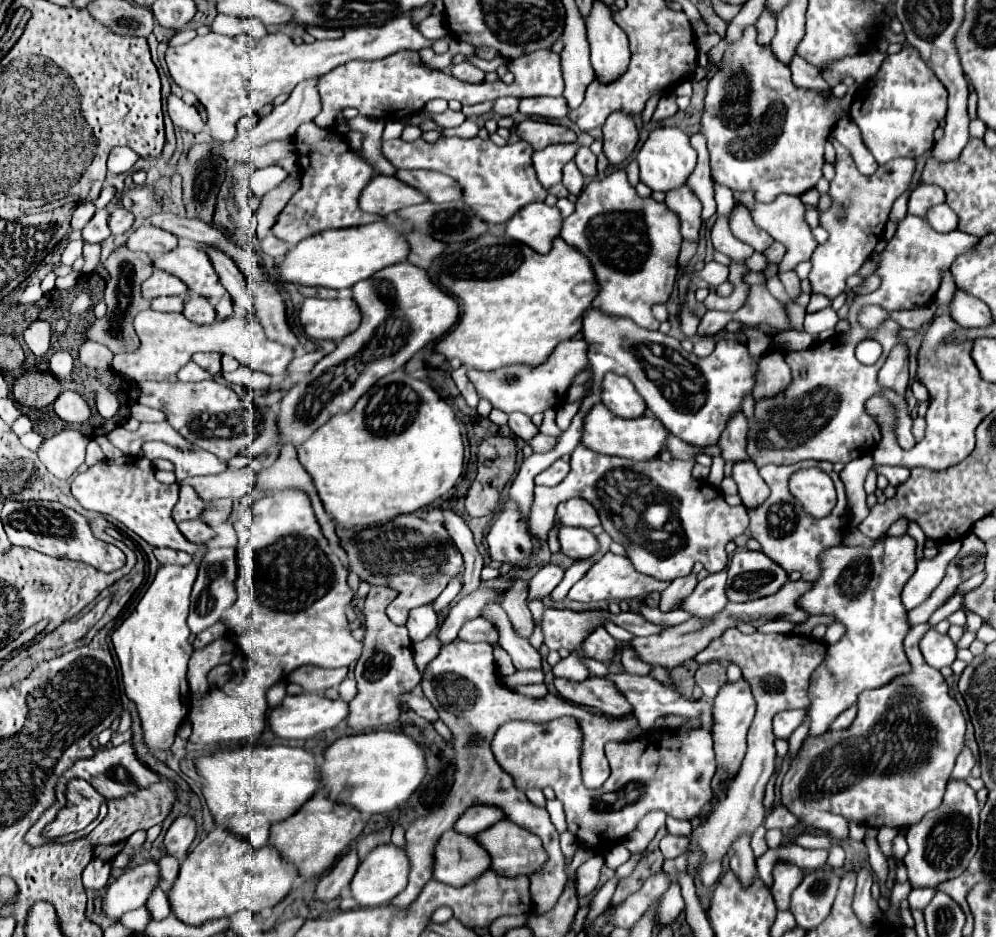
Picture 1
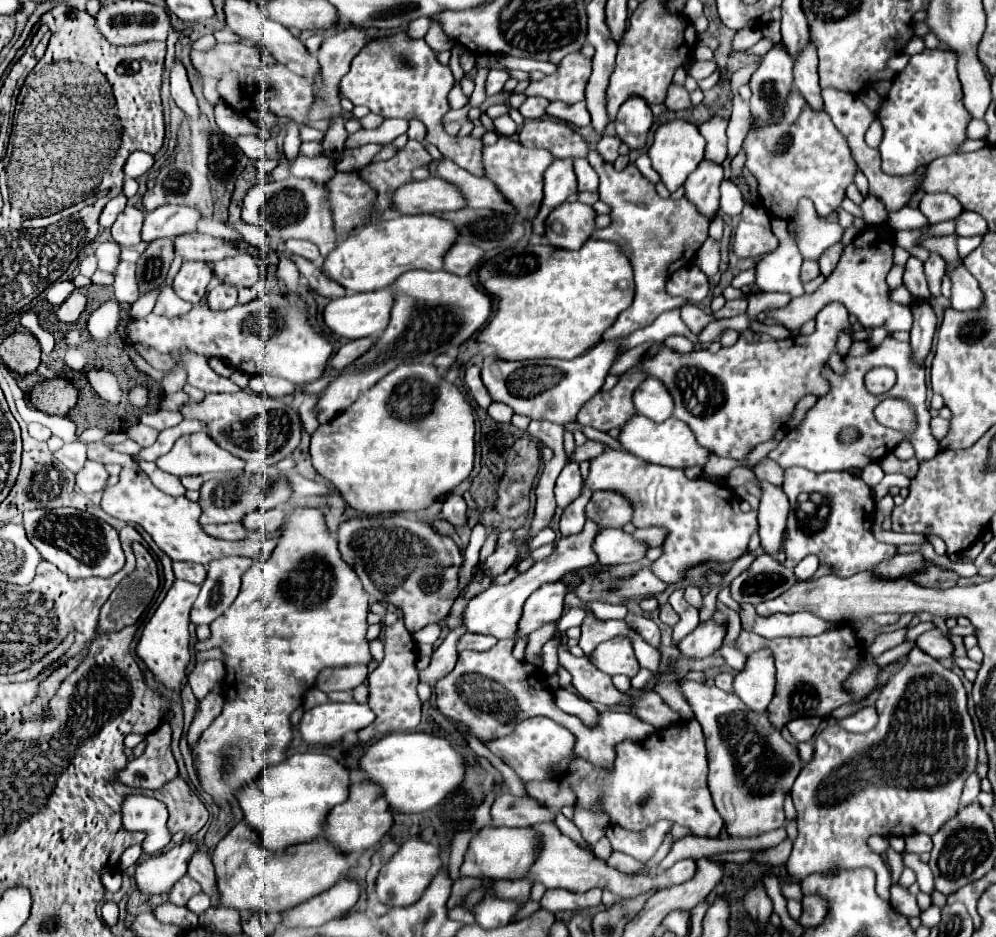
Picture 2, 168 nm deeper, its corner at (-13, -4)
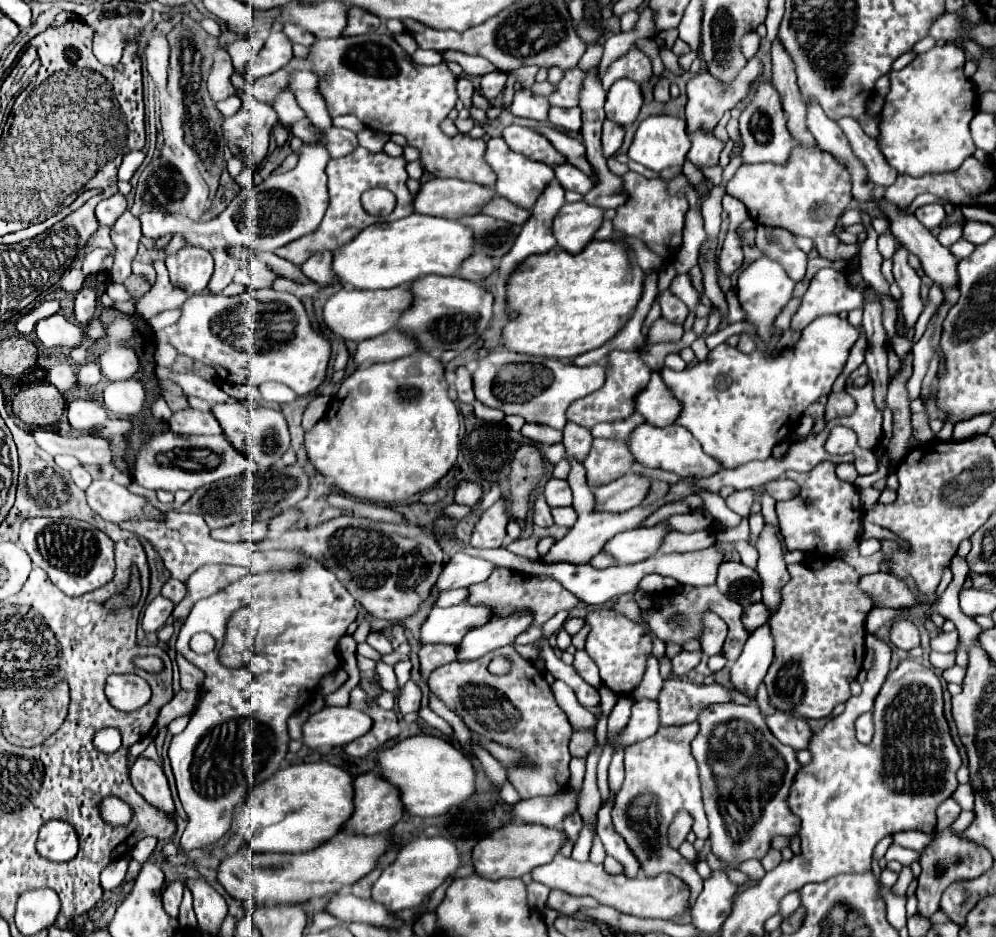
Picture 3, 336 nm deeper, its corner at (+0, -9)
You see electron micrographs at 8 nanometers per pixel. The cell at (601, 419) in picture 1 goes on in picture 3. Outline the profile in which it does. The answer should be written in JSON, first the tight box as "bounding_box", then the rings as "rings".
{"bounding_box":[629,424,721,478],"rings":[[[641,424],[629,436],[629,448],[631,448],[631,454],[635,456],[635,460],[639,464],[643,464],[647,468],[661,468],[661,470],[667,470],[667,472],[669,470],[683,470],[683,474],[677,474],[681,478],[685,478],[685,476],[703,478],[703,476],[713,476],[715,472],[721,470],[721,462],[715,460],[713,456],[705,454],[701,444],[693,438],[693,434],[679,424],[671,424],[671,426],[665,426],[665,428]]]}

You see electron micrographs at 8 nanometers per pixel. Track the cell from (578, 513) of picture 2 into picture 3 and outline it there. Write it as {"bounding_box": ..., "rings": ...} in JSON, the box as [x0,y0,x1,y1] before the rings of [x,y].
{"bounding_box":[551,506,577,528],"rings":[[[571,506],[569,508],[555,508],[555,510],[551,510],[551,514],[555,518],[555,524],[567,526],[567,528],[571,528],[577,520],[577,512]]]}

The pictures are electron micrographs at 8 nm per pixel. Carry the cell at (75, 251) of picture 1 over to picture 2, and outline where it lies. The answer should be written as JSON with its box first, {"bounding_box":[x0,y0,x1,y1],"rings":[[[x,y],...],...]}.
{"bounding_box":[96,241,120,273],"rings":[[[106,241],[96,249],[96,259],[98,259],[98,269],[112,273],[114,267],[118,265],[118,255],[120,255],[120,245],[114,241]]]}

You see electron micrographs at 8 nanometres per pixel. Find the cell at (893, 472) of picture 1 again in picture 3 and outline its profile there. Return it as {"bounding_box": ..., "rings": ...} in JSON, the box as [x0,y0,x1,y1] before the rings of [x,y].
{"bounding_box":[855,448,877,474],"rings":[[[857,448],[855,452],[855,468],[859,474],[873,474],[877,470],[877,460],[875,460],[875,454],[871,450],[865,450],[865,448]]]}

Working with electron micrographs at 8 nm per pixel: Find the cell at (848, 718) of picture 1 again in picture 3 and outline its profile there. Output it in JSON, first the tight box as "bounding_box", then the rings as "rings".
{"bounding_box":[855,712,873,744],"rings":[[[873,712],[861,714],[855,722],[855,728],[857,728],[857,740],[861,744],[869,744],[873,738]]]}

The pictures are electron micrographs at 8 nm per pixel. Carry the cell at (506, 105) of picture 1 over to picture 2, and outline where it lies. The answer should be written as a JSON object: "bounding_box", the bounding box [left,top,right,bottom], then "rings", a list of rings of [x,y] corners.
{"bounding_box":[518,97,550,119],"rings":[[[528,97],[520,107],[518,111],[522,113],[524,119],[540,119],[544,117],[544,107],[548,105],[550,101],[544,99],[544,97]]]}

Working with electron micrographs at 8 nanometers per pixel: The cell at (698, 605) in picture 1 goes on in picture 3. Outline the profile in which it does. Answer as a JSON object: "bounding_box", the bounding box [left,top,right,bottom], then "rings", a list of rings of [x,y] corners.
{"bounding_box":[671,652,701,676],"rings":[[[681,652],[675,658],[671,658],[673,664],[673,674],[675,676],[685,676],[689,670],[693,670],[701,660],[701,652]]]}

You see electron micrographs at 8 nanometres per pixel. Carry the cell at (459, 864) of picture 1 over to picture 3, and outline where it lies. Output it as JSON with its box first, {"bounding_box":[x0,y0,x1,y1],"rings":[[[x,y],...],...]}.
{"bounding_box":[473,822,563,880],"rings":[[[511,822],[489,836],[485,836],[473,850],[473,866],[479,876],[489,880],[499,878],[521,878],[523,874],[531,872],[533,868],[547,864],[555,858],[555,854],[563,846],[563,830],[559,828],[547,828],[539,824],[523,824],[523,822]]]}

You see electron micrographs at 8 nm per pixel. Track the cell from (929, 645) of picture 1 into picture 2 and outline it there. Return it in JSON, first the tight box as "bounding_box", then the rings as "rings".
{"bounding_box":[916,629,954,659],"rings":[[[932,629],[932,631],[926,631],[922,633],[918,639],[916,639],[916,645],[926,651],[930,657],[934,659],[948,659],[948,657],[954,657],[954,643],[948,635],[944,635],[940,629]]]}

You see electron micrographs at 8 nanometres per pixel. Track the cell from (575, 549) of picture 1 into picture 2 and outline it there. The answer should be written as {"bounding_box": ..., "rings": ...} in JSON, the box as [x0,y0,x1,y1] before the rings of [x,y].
{"bounding_box":[592,529,648,565],"rings":[[[600,529],[600,533],[594,537],[592,549],[598,555],[598,563],[616,565],[642,559],[648,547],[632,539],[622,529]]]}

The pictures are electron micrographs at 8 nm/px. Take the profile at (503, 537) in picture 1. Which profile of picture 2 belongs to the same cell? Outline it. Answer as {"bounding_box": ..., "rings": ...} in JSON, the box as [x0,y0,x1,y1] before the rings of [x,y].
{"bounding_box":[482,543,518,577],"rings":[[[508,543],[504,547],[498,547],[482,565],[482,571],[486,575],[492,575],[492,577],[498,577],[502,575],[506,569],[510,569],[514,565],[514,559],[518,555],[518,547],[514,543]]]}

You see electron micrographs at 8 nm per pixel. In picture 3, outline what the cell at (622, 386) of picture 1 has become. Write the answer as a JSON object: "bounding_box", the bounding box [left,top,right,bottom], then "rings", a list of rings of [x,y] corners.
{"bounding_box":[635,372,681,426],"rings":[[[653,372],[649,386],[637,396],[635,410],[641,412],[653,426],[669,426],[681,414],[681,402],[671,390],[667,390],[659,372]]]}

